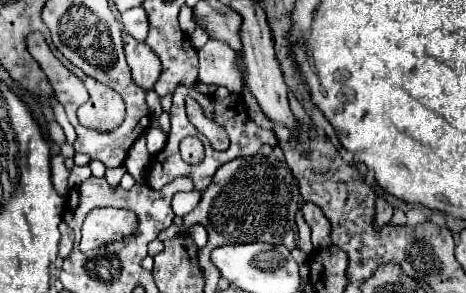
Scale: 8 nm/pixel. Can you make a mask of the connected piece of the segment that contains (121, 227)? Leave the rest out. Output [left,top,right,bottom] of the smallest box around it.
[81,209,137,251]

